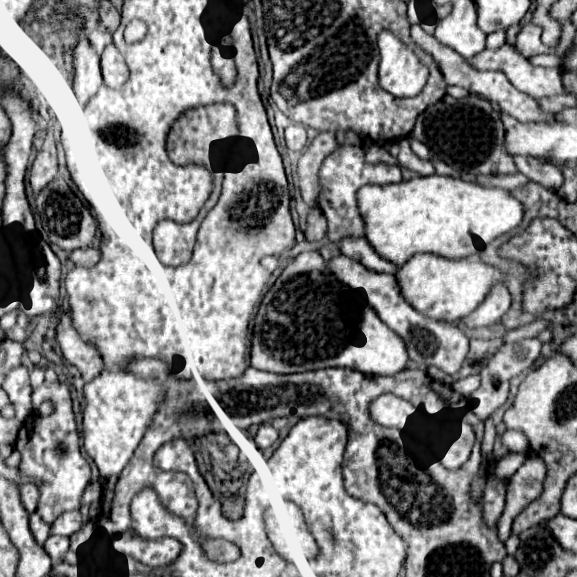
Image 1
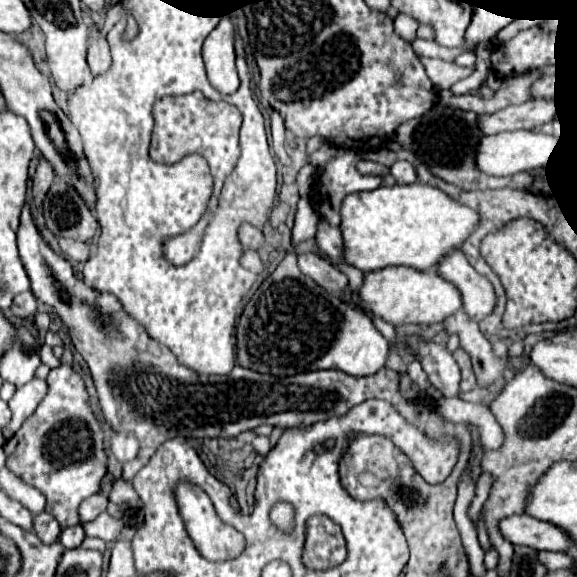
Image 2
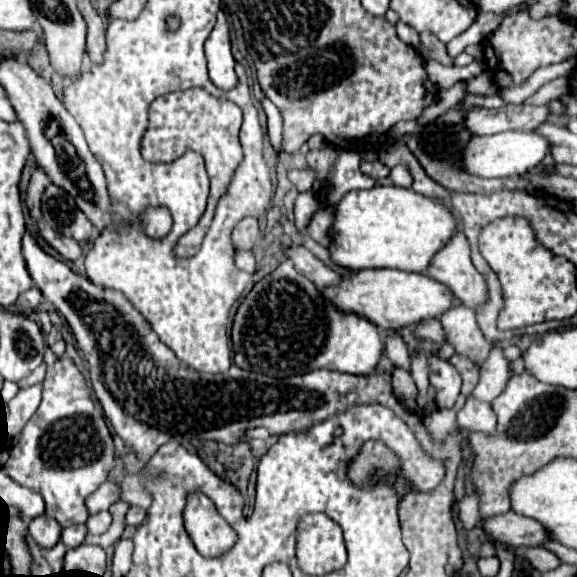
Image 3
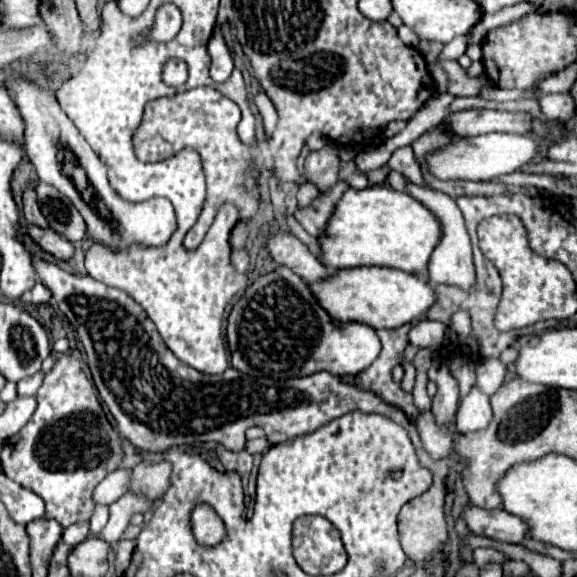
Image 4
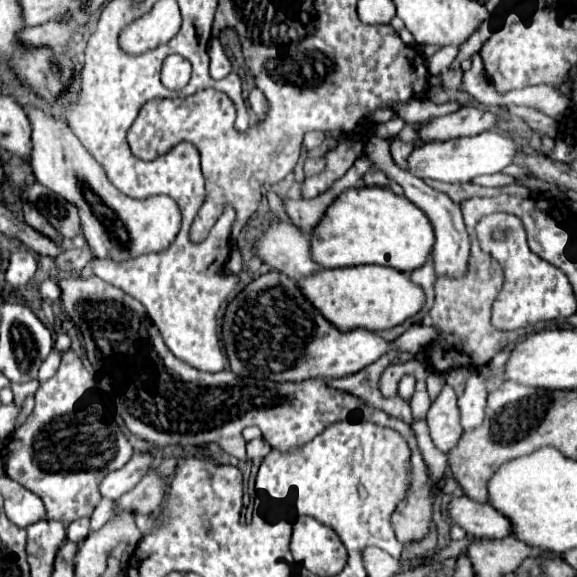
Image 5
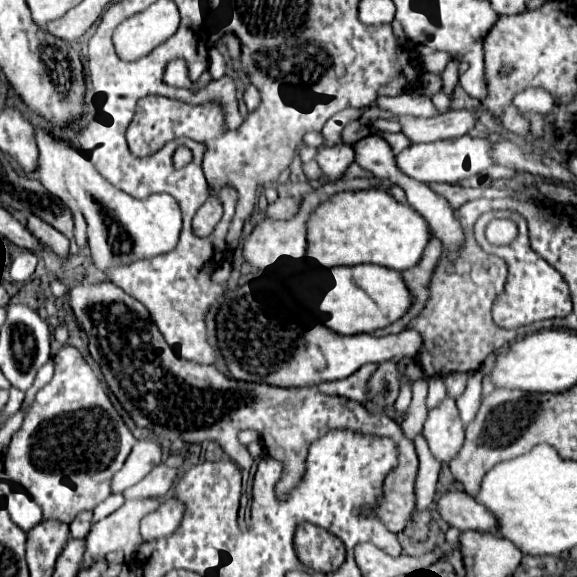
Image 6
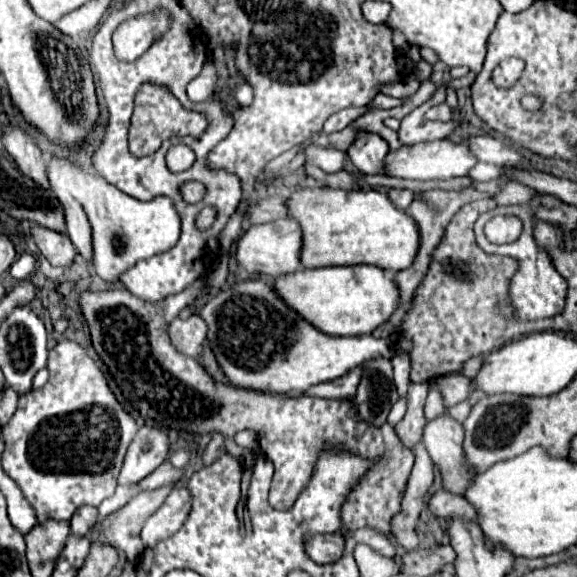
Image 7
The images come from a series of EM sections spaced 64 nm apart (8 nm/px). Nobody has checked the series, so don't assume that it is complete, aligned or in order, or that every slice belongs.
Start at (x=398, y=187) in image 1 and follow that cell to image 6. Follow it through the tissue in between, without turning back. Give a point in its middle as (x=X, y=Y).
(x=358, y=227)

